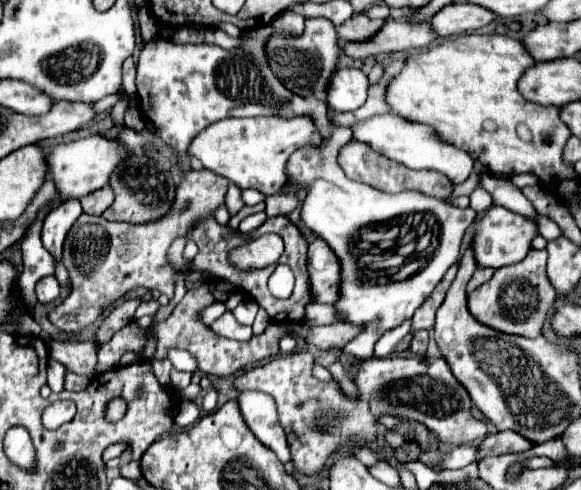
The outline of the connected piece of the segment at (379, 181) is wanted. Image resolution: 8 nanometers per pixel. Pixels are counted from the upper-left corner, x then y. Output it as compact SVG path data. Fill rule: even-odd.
M348 141L340 153L338 153L338 165L342 167L342 171L346 173L346 177L366 183L374 189L386 191L386 193L402 193L402 191L418 191L422 195L430 195L442 201L448 201L452 195L453 185L450 179L444 179L442 173L433 170L414 170L394 163L392 159L386 159L384 155L378 155L370 145L366 143L358 143L358 141Z

